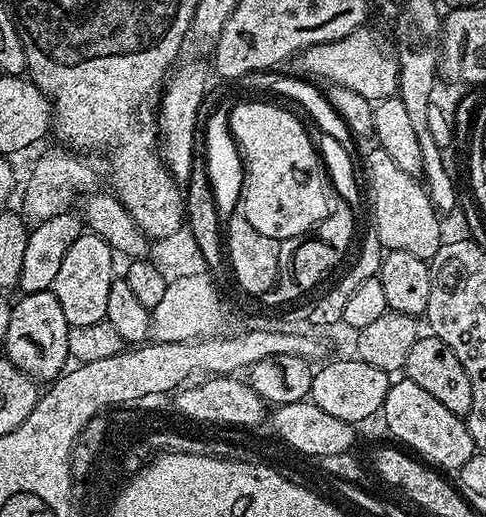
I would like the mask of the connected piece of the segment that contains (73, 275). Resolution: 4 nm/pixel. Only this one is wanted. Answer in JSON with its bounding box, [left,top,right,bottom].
[53,230,116,328]

